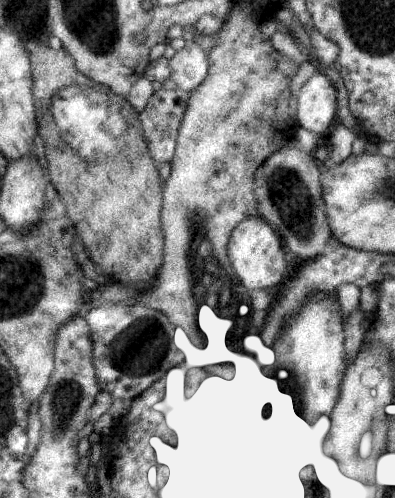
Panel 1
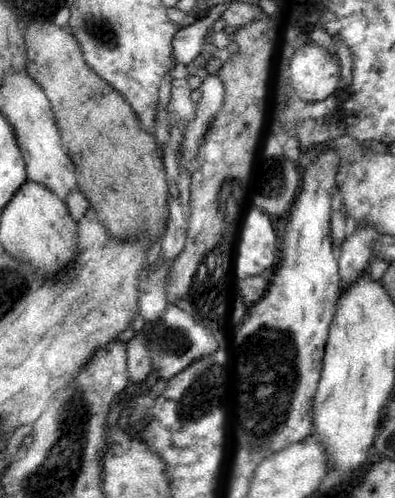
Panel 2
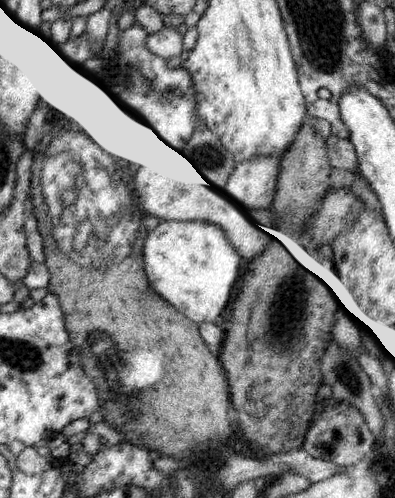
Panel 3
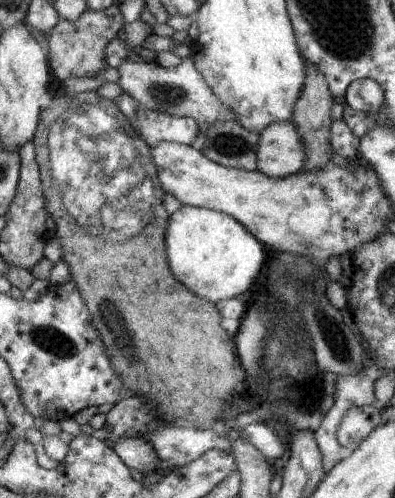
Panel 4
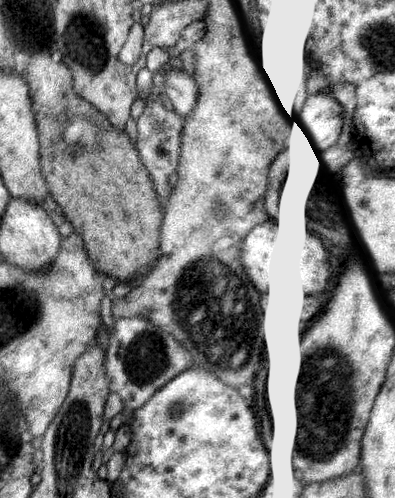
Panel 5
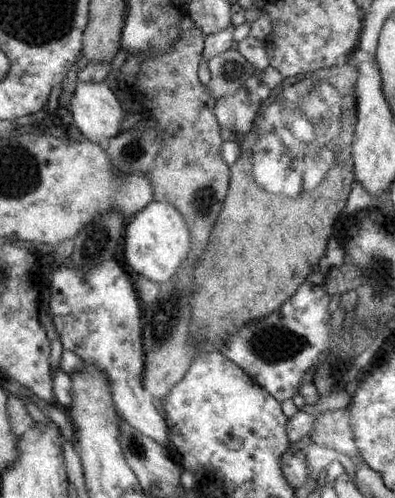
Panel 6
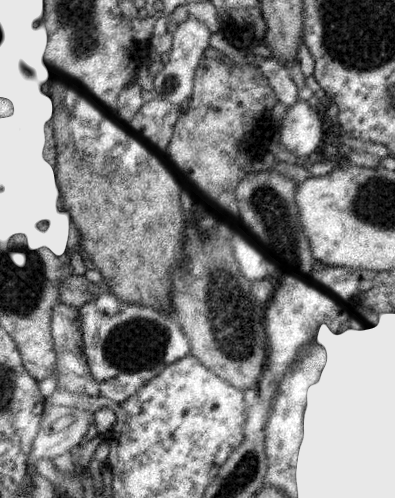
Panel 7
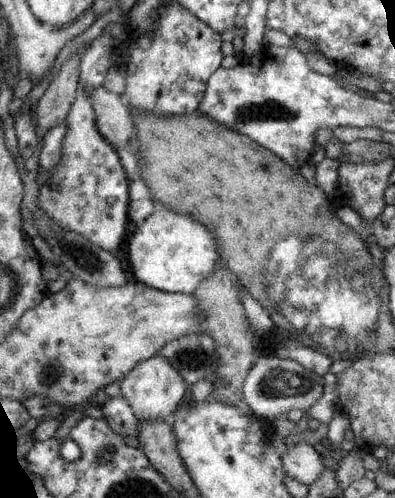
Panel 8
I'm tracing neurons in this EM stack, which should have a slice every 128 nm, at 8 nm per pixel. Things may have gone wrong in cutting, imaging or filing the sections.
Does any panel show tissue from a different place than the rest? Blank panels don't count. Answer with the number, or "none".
none

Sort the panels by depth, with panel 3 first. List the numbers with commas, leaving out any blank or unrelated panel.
3, 4, 8, 6, 7, 1, 5, 2

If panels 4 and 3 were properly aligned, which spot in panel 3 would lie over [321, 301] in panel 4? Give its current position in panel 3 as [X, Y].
[310, 318]

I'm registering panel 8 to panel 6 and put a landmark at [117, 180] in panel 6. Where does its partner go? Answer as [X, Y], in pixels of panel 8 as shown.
[143, 329]

